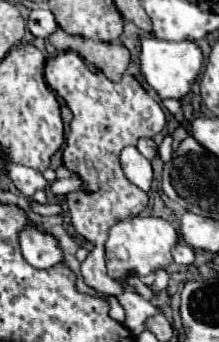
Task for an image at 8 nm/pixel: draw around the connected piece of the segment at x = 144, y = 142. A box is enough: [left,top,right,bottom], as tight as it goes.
[137,139,157,161]

